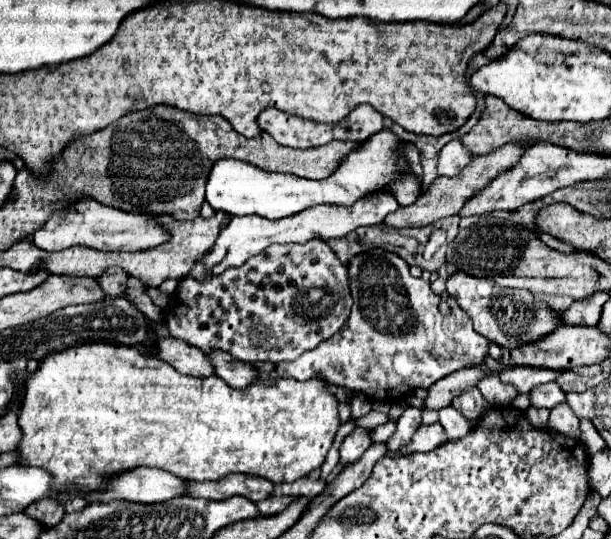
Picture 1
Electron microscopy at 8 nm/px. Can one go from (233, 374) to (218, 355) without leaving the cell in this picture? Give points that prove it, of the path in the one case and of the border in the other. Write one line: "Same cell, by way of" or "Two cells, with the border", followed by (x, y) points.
Same cell, by way of (229, 375)

